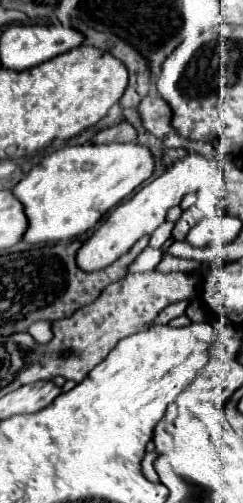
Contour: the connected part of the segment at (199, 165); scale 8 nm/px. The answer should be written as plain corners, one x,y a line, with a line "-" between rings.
190,154
180,160
176,160
162,176
148,182
138,194
134,194
130,200
122,202
118,208
112,210
112,214
104,220
104,224
94,232
92,238
84,242
84,246
78,250
76,262
82,270
94,272
110,266
114,260
118,260
122,254
132,248
132,244
142,238
144,234
152,234
164,220
172,206
178,206
182,198
190,192
196,192
198,188
222,184
222,166
216,158
206,158
200,154

